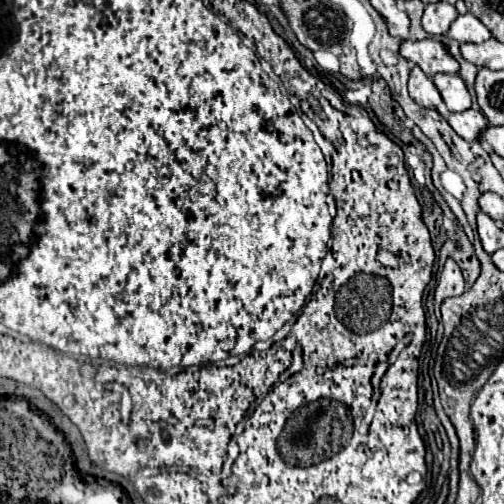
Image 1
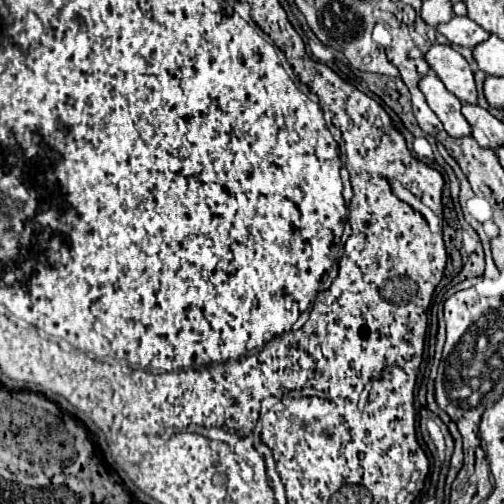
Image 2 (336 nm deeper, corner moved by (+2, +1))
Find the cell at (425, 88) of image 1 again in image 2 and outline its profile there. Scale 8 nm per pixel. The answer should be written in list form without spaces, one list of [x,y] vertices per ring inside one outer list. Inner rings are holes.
[[[429,70],[427,76],[419,80],[419,90],[425,94],[429,108],[443,122],[449,136],[461,138],[471,134],[471,126],[461,114],[461,100],[445,88],[433,70]]]

